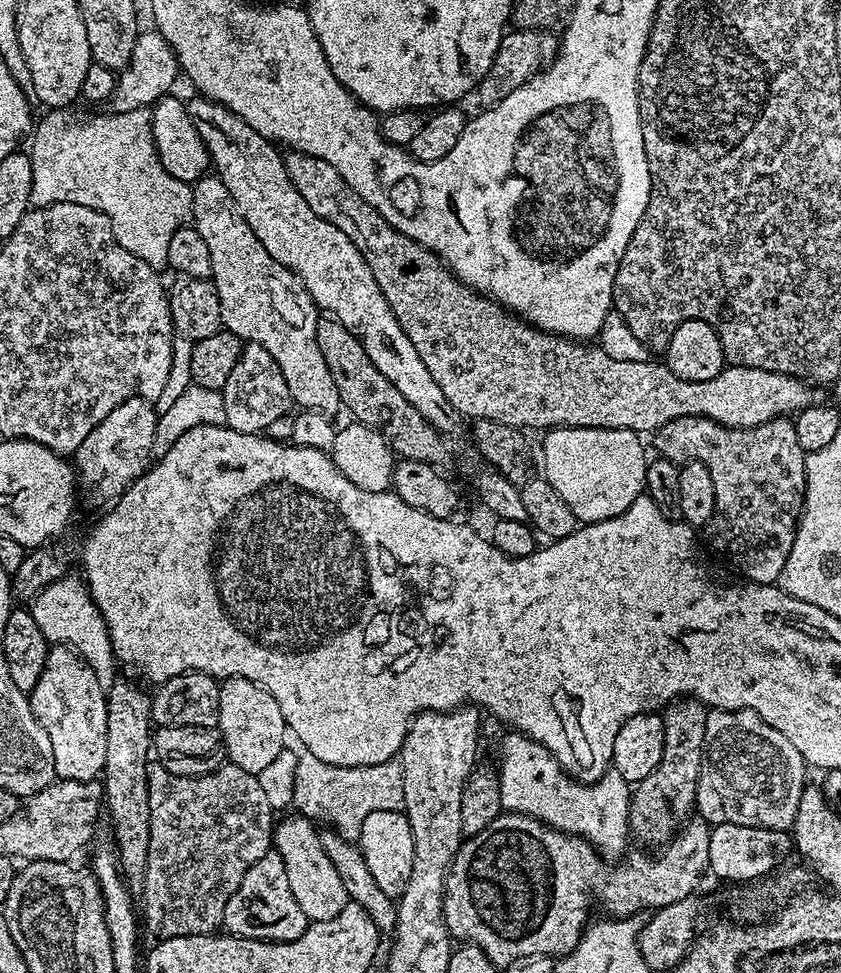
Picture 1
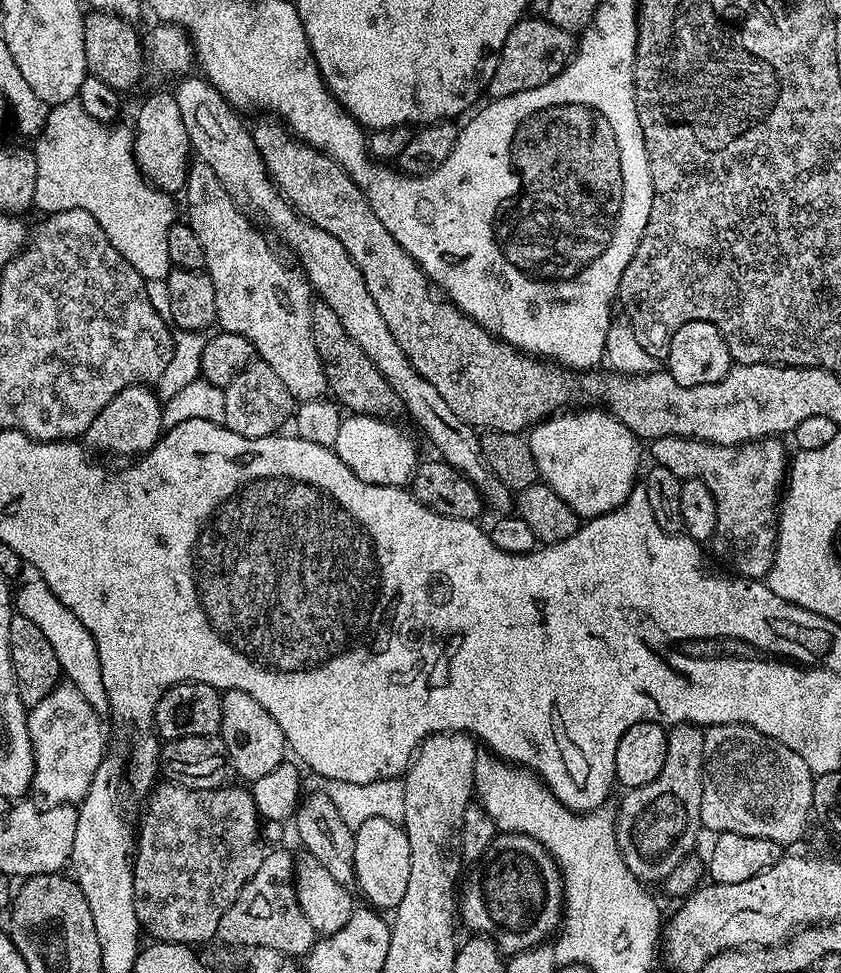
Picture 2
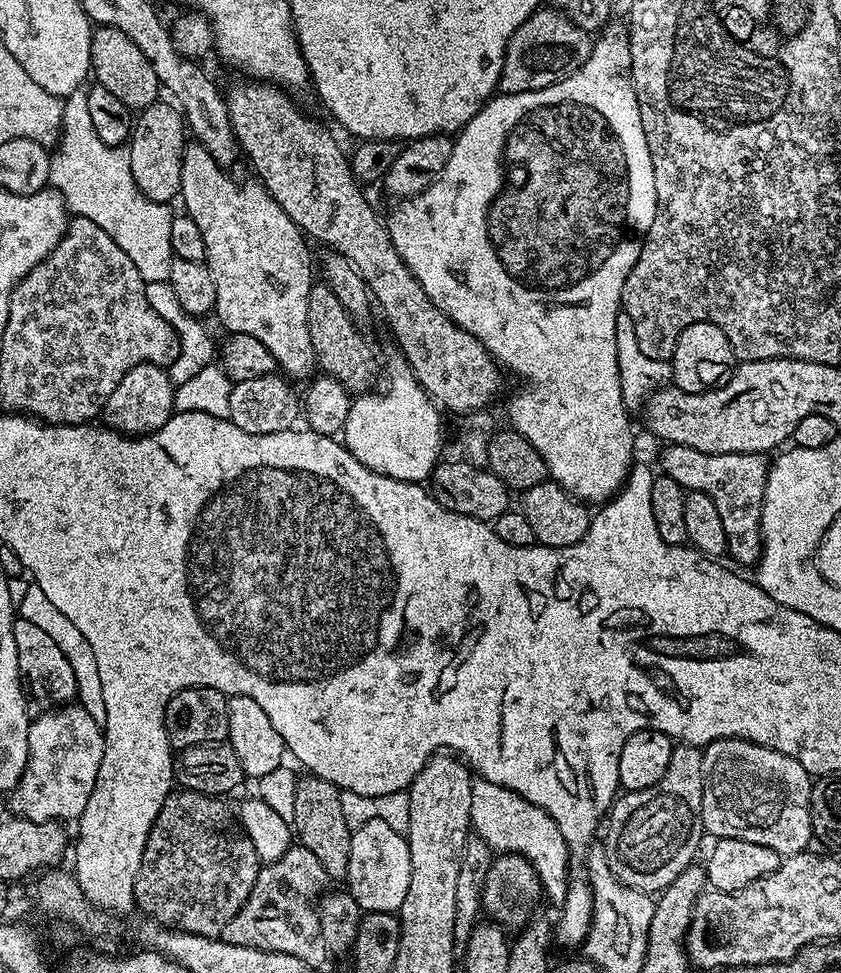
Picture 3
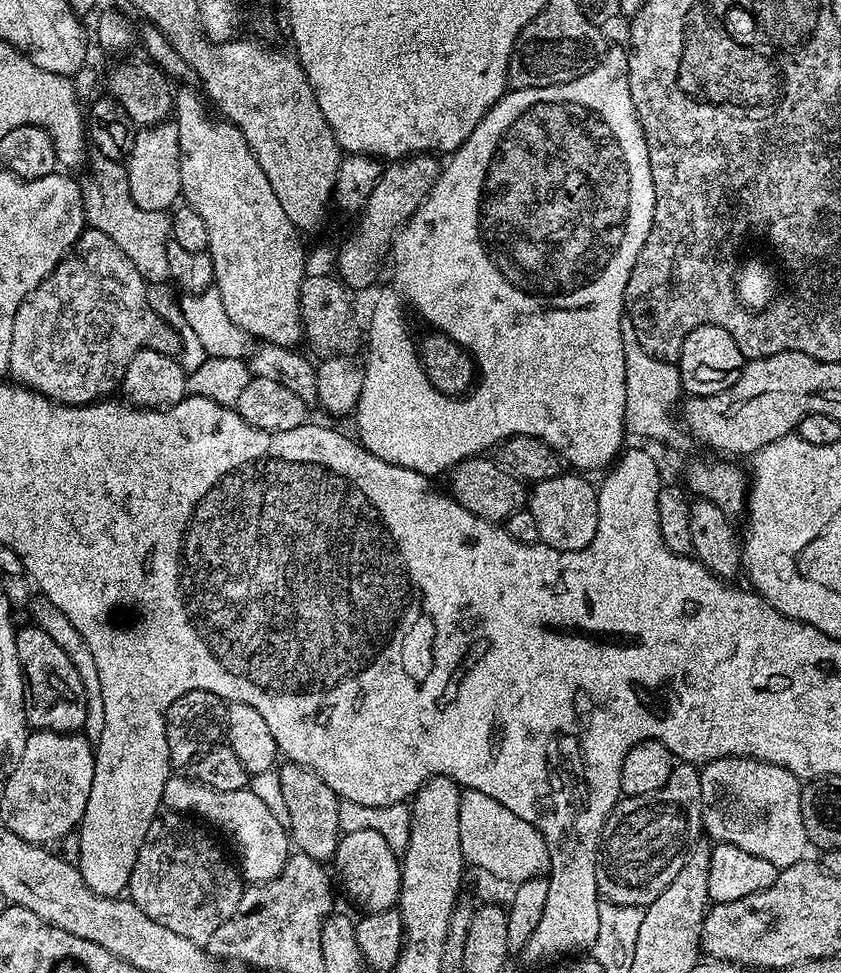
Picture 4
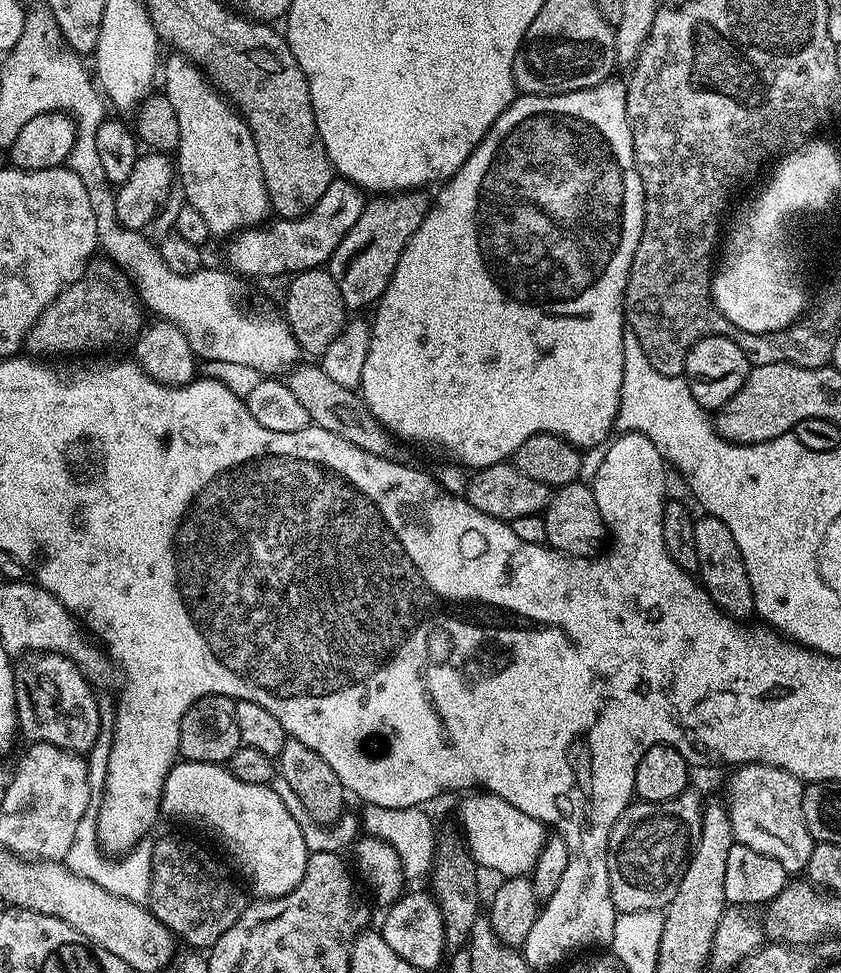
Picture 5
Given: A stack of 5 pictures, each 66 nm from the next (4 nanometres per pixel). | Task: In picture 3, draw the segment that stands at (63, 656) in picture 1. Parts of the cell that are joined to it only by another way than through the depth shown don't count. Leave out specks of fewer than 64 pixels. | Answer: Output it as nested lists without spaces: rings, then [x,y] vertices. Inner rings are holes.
[[[72,702],[67,706],[41,712],[28,725],[28,761],[26,770],[20,779],[20,785],[12,789],[7,797],[12,807],[11,815],[32,820],[35,824],[49,822],[79,821],[82,810],[86,810],[86,802],[90,802],[90,794],[94,790],[94,782],[98,778],[98,766],[102,766],[104,757],[104,729],[79,703]]]

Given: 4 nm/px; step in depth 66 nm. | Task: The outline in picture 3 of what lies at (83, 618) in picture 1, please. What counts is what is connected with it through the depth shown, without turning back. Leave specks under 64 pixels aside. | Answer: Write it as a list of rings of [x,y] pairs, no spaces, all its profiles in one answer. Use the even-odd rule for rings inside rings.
[[[29,583],[29,588],[18,596],[18,616],[26,622],[34,622],[39,626],[55,644],[62,654],[66,654],[66,662],[70,662],[70,670],[74,670],[74,682],[76,683],[76,700],[81,708],[84,708],[94,722],[103,725],[106,722],[106,701],[102,698],[102,681],[98,678],[98,661],[94,658],[94,650],[90,650],[90,642],[86,642],[82,630],[46,598],[46,593],[35,584]]]

